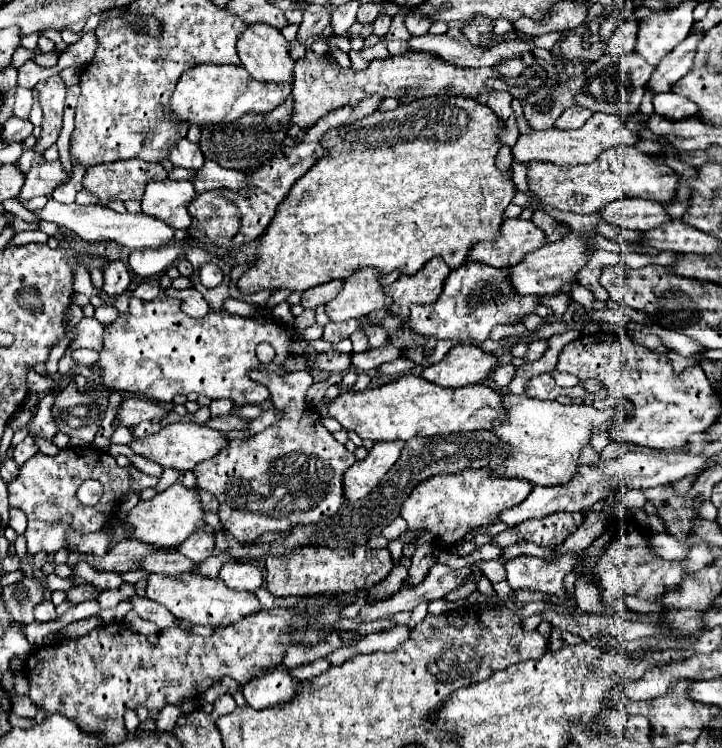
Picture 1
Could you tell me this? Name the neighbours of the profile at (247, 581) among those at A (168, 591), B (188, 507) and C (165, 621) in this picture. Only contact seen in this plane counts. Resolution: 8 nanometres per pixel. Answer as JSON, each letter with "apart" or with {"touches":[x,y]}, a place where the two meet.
{"A":{"touches":[233,588]},"B":"apart","C":"apart"}

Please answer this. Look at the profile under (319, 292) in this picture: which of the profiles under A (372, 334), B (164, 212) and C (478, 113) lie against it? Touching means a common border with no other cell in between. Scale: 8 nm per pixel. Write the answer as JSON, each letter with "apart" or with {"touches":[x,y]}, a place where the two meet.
{"A":"apart","B":"apart","C":{"touches":[323,283]}}

